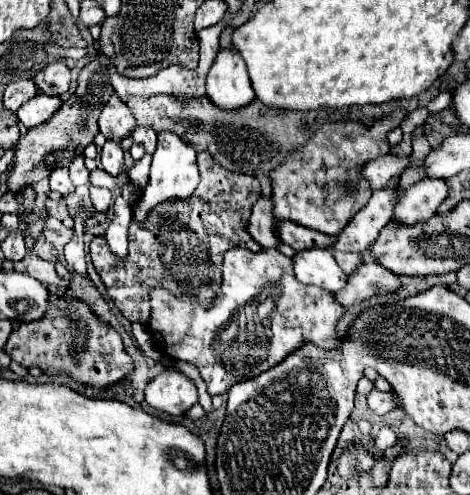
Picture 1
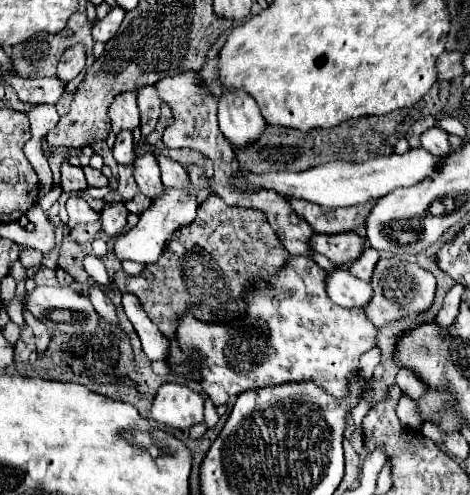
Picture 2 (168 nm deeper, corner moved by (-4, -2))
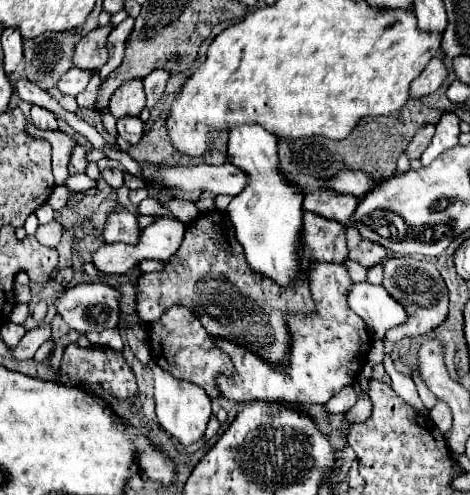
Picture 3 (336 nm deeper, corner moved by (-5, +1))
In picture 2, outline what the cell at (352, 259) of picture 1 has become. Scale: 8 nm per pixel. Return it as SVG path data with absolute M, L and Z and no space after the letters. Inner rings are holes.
M366 247L364 249L364 253L362 253L362 257L360 259L356 259L354 263L352 263L352 267L348 267L348 271L354 275L354 277L358 277L358 279L364 279L364 281L370 281L370 277L372 277L372 271L374 271L374 267L376 267L376 261L378 261L378 251L374 251L372 247Z

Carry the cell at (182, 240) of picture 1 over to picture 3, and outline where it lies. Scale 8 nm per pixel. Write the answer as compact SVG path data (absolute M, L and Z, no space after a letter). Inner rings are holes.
M223 210L201 212L193 222L187 224L185 238L183 238L181 248L175 254L175 260L179 260L179 262L165 262L165 268L161 272L139 276L137 282L139 282L139 290L143 290L143 306L137 306L137 310L143 320L147 320L151 324L151 322L159 320L167 308L171 308L175 304L185 306L199 318L199 322L211 336L221 336L231 342L243 344L245 348L259 352L259 356L263 356L265 360L287 362L287 348L289 348L291 336L287 334L283 316L287 312L305 312L305 314L313 312L313 300L309 294L307 276L301 274L293 284L279 288L277 282L269 280L267 276L263 276L259 272L253 272L245 260L243 248L235 236L231 220L229 220L227 212L223 212Z

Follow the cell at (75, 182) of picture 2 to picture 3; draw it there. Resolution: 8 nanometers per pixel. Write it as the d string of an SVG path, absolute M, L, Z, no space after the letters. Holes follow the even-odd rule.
M77 146L71 154L71 160L69 160L69 174L81 174L81 172L85 172L85 168L87 168L85 148Z

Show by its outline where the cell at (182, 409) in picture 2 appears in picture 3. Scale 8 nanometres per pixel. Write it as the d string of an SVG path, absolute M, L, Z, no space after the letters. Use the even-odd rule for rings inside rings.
M153 360L149 362L149 370L153 372L153 380L155 380L155 412L157 412L157 420L161 424L161 428L171 434L173 438L177 438L181 444L193 444L195 440L199 440L205 434L205 426L209 422L211 416L211 398L203 392L203 388L185 382L185 380L177 380L175 376L171 376L169 372L165 372L163 368L159 368Z

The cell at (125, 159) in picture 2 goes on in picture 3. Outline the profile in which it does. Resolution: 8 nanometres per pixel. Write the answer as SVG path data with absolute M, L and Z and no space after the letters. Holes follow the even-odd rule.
M133 116L119 118L117 120L117 132L129 144L137 144L141 140L141 136L143 136L143 122L139 118L133 118Z

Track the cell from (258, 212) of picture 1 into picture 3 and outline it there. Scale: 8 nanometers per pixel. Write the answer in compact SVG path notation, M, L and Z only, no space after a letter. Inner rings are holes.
M303 212L301 254L311 262L343 262L347 258L345 226L313 212Z

